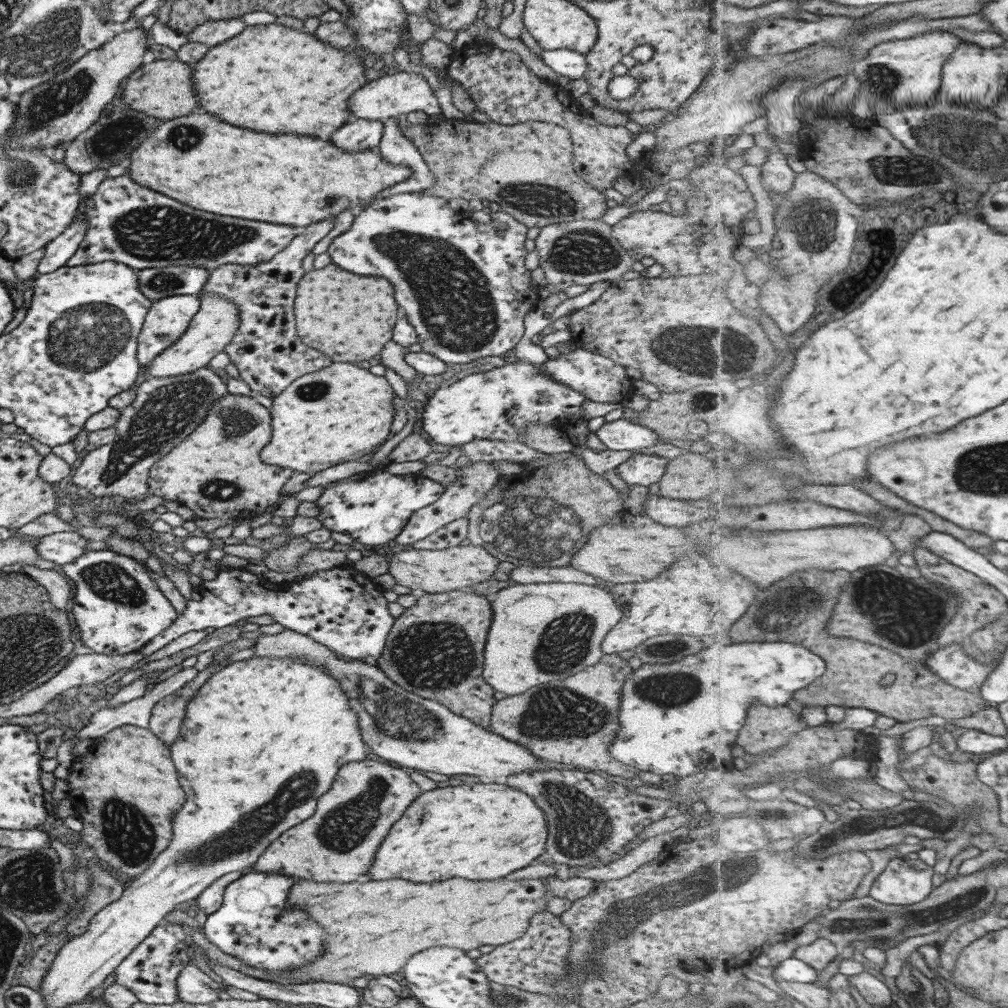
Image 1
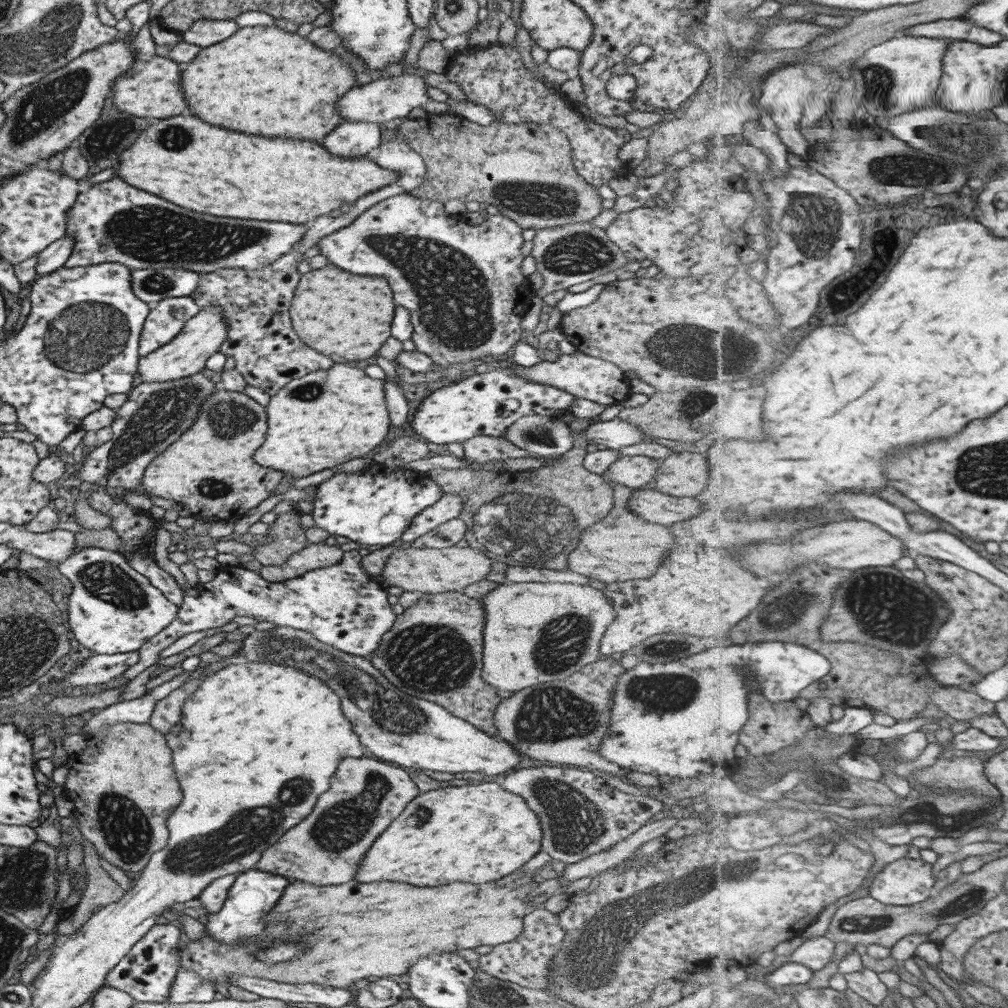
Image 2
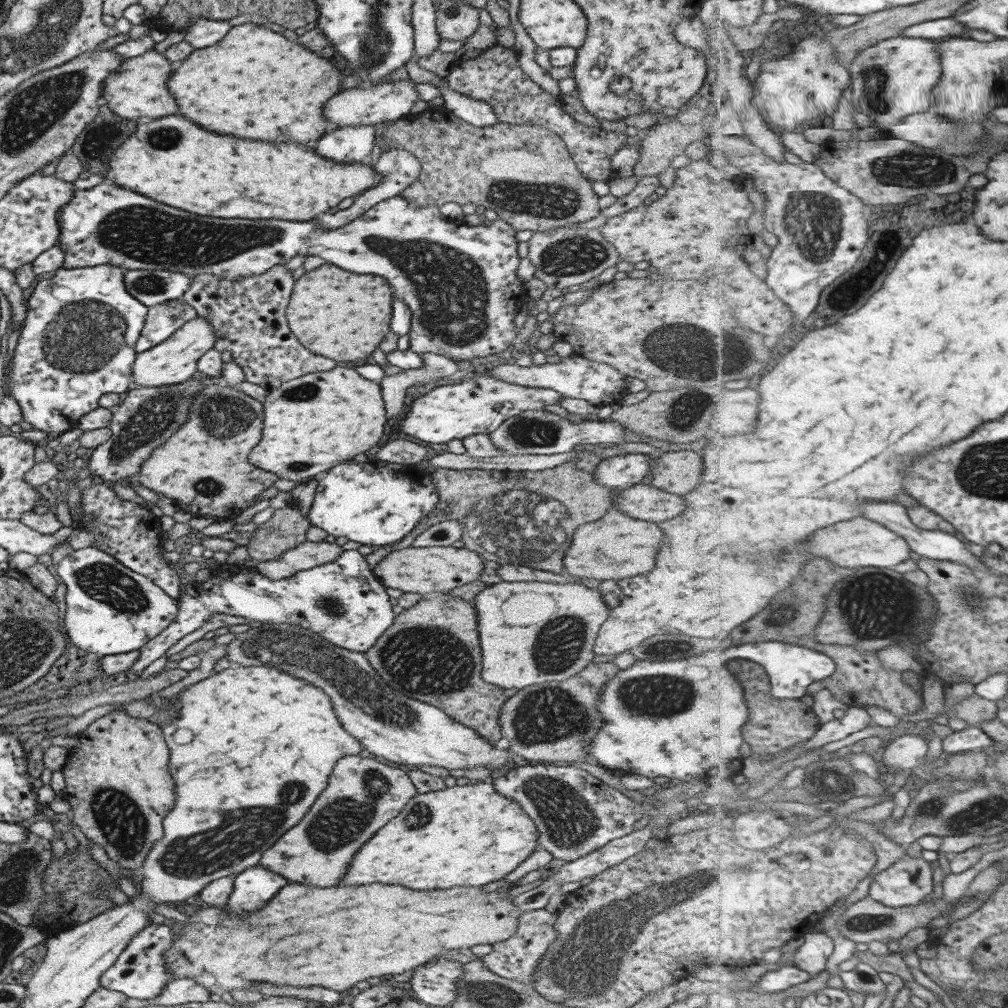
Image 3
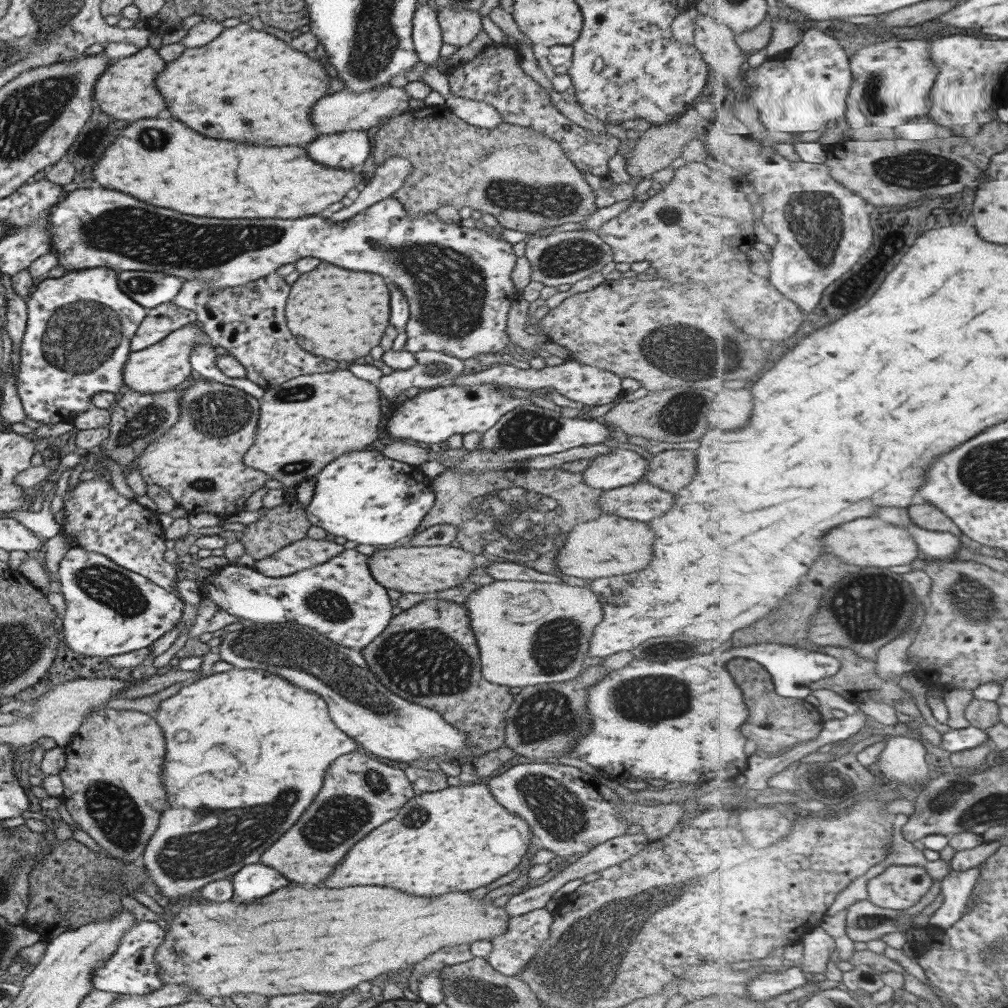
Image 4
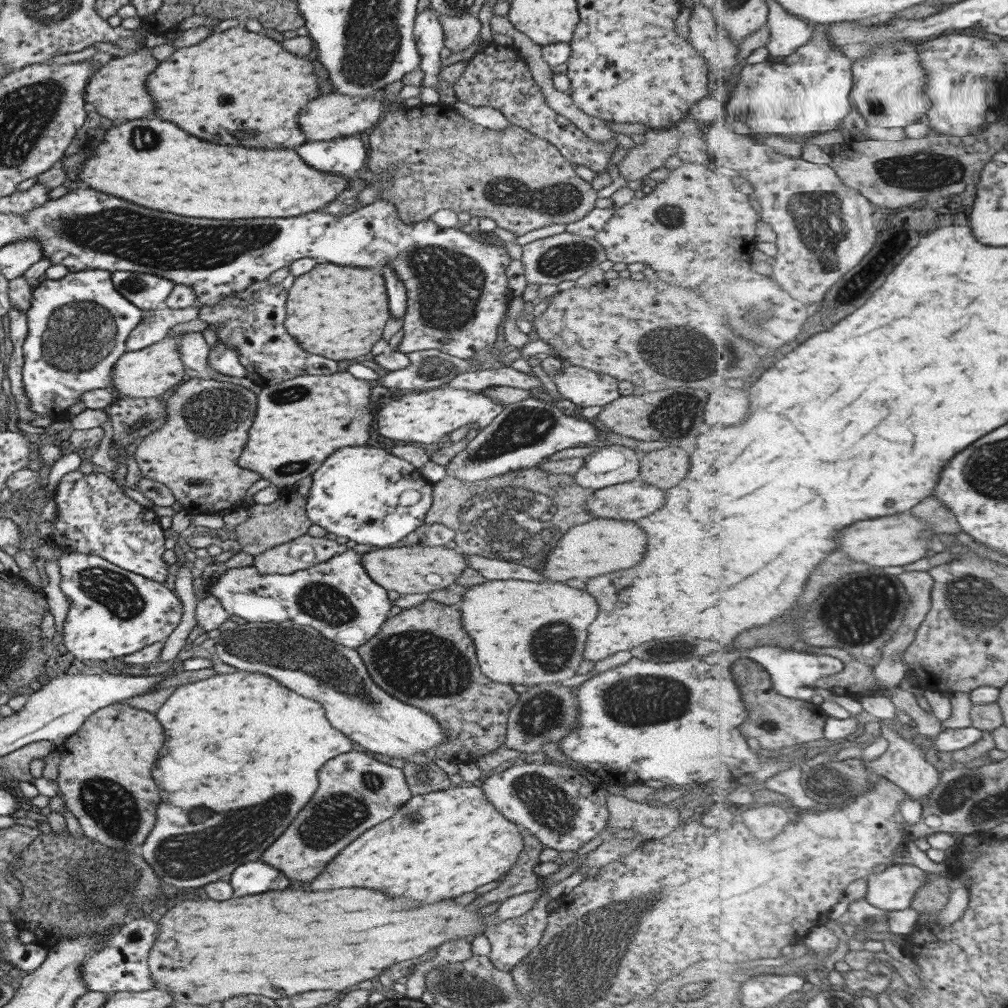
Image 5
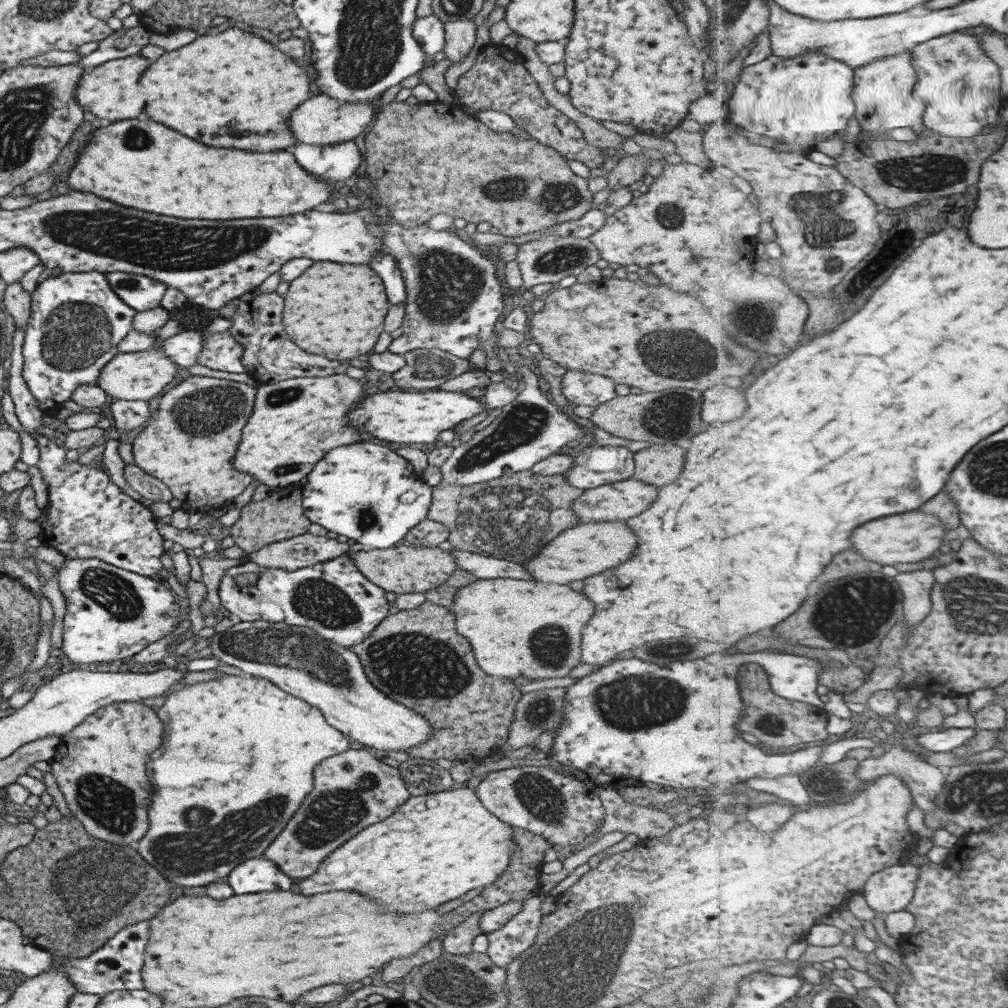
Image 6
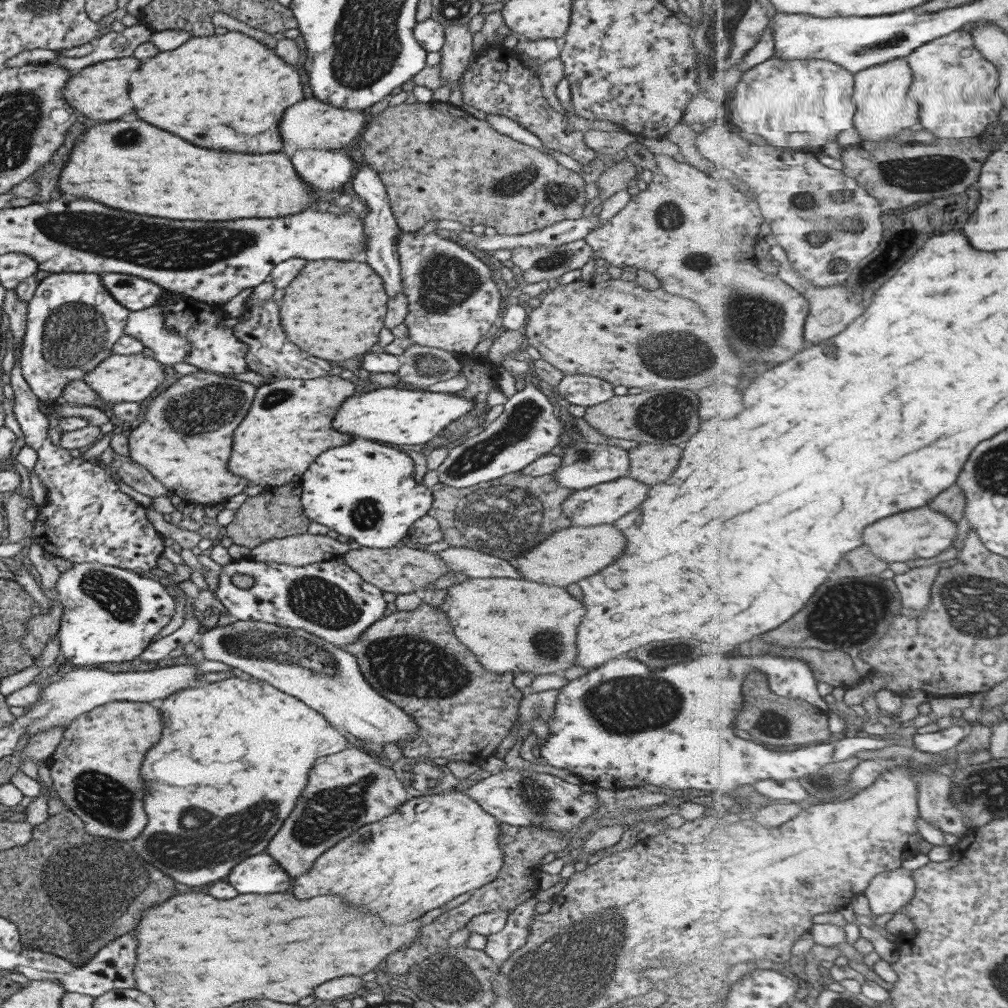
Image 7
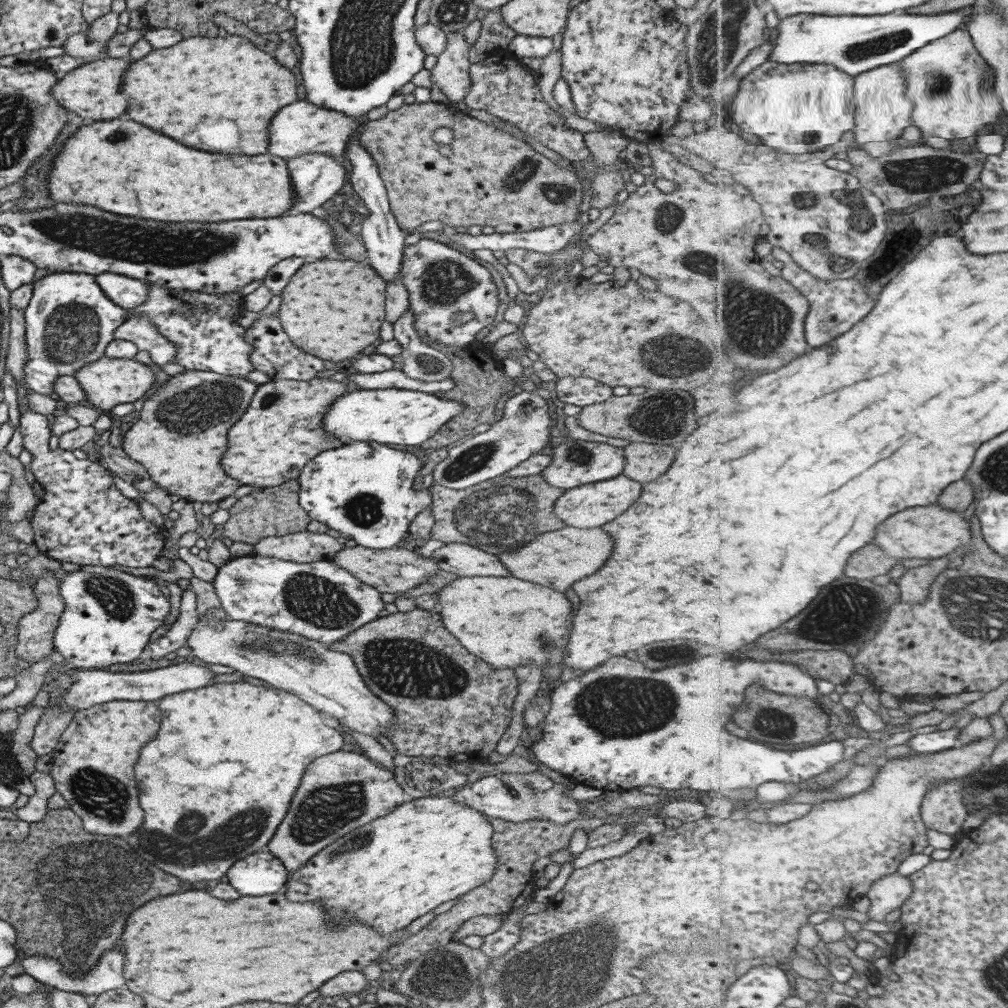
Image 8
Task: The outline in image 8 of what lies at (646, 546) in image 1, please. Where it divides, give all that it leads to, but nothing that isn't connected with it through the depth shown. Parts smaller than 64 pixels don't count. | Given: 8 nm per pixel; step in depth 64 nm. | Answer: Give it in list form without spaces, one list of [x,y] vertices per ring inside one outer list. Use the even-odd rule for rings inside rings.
[[[564,526],[560,530],[546,532],[536,536],[521,547],[500,553],[497,557],[510,570],[512,576],[530,580],[534,584],[542,584],[566,594],[569,587],[584,578],[594,574],[612,552],[612,538],[608,538],[604,528],[574,528]]]

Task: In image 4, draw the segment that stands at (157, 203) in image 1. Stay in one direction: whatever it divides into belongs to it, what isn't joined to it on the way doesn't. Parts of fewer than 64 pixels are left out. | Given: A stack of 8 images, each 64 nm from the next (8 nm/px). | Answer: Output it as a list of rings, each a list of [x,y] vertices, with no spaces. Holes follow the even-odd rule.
[[[94,185],[90,188],[78,188],[70,191],[65,199],[54,204],[50,207],[49,217],[47,218],[47,229],[51,232],[51,245],[49,248],[50,253],[56,253],[58,257],[58,263],[62,266],[66,272],[83,269],[96,269],[99,267],[107,267],[108,269],[114,269],[114,271],[145,271],[145,272],[158,272],[168,274],[170,276],[182,278],[184,281],[194,280],[198,278],[198,281],[204,281],[208,283],[207,286],[218,289],[228,289],[230,287],[240,287],[248,285],[248,282],[260,280],[260,278],[268,277],[270,273],[276,271],[281,266],[290,263],[296,263],[297,260],[302,258],[309,258],[314,256],[323,262],[330,262],[330,264],[336,264],[336,266],[344,266],[348,270],[366,270],[366,272],[374,272],[374,274],[380,274],[380,276],[388,276],[392,282],[398,282],[396,286],[400,286],[402,294],[408,298],[408,304],[410,306],[410,318],[406,324],[406,336],[407,341],[404,346],[404,350],[408,352],[416,353],[420,350],[435,350],[436,352],[444,352],[444,354],[452,355],[456,358],[466,360],[467,358],[473,358],[478,354],[495,353],[500,354],[500,351],[511,341],[509,340],[506,328],[508,328],[508,311],[513,306],[513,302],[518,300],[521,296],[516,290],[512,280],[511,273],[516,264],[517,257],[512,250],[512,244],[508,243],[502,238],[503,226],[497,225],[492,228],[491,231],[484,231],[482,229],[467,228],[461,224],[448,224],[440,221],[435,212],[429,212],[423,214],[418,218],[411,218],[406,214],[403,206],[399,200],[390,196],[384,200],[376,202],[372,206],[365,208],[362,212],[355,214],[347,221],[333,223],[329,221],[325,214],[312,215],[297,219],[279,219],[279,218],[261,218],[252,220],[216,220],[216,218],[196,218],[196,216],[184,216],[180,212],[174,212],[174,210],[166,210],[166,208],[156,208],[156,206],[150,206],[146,202],[140,202],[128,194],[120,194],[116,190],[108,190],[103,186]]]

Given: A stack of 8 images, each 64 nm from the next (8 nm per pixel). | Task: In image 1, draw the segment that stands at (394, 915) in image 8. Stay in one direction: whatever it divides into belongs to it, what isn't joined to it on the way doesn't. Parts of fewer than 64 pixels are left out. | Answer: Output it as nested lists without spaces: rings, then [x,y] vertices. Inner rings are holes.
[[[489,781],[474,786],[460,783],[436,787],[436,790],[423,791],[408,806],[408,812],[390,827],[377,848],[368,876],[370,880],[404,878],[412,882],[440,882],[452,876],[468,880],[496,880],[530,866],[538,856],[545,855],[547,836],[546,815],[525,792]]]

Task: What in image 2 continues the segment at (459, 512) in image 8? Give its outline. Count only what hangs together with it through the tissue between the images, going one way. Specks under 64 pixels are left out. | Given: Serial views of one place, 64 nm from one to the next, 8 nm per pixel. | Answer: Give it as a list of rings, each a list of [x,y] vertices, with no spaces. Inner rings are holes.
[[[573,418],[569,424],[572,432],[572,448],[553,465],[546,465],[534,471],[490,471],[477,472],[474,468],[438,468],[426,472],[444,493],[457,494],[463,498],[463,507],[457,516],[466,525],[464,540],[468,546],[483,552],[491,560],[510,566],[529,566],[562,570],[568,568],[568,556],[576,548],[580,534],[587,526],[600,522],[614,508],[612,485],[601,475],[594,474],[582,466],[583,458],[591,450],[583,431],[591,425],[592,419]]]

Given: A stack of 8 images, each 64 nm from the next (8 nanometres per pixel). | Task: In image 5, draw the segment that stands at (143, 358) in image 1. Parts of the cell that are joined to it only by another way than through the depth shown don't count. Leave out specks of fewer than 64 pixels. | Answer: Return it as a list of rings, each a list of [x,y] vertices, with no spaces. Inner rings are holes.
[[[165,303],[154,310],[145,311],[143,320],[132,330],[125,342],[126,350],[136,352],[155,345],[166,338],[174,326],[190,322],[197,317],[199,317],[199,310],[196,307],[174,309],[168,308]]]

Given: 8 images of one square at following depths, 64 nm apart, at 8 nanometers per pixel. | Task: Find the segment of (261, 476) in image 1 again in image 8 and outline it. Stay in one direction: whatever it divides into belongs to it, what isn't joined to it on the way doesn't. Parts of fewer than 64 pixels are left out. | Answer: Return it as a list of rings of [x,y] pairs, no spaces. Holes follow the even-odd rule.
[[[188,370],[152,390],[140,419],[123,431],[123,451],[137,463],[143,464],[150,478],[169,494],[178,494],[192,502],[219,502],[240,487],[241,482],[226,476],[220,468],[220,458],[228,444],[228,428],[240,420],[252,401],[258,386],[244,377]]]

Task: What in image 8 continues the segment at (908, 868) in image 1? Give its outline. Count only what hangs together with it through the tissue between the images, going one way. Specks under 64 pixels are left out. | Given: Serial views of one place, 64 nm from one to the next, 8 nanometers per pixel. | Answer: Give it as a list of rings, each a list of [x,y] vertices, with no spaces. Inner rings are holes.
[[[899,871],[876,881],[867,895],[873,902],[868,912],[870,919],[886,922],[894,910],[903,908],[907,900],[914,896],[914,892],[913,878],[904,877]]]

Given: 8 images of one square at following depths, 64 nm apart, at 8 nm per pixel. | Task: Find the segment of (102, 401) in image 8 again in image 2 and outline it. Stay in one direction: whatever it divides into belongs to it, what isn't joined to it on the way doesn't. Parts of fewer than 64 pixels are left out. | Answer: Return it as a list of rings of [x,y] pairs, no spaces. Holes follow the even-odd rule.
[[[208,304],[188,321],[182,328],[182,332],[172,338],[170,342],[158,350],[153,350],[150,354],[139,357],[137,382],[168,382],[200,372],[202,368],[205,368],[208,357],[219,351],[220,345],[223,344],[224,339],[227,339],[228,330],[230,327],[224,319],[223,310],[219,306]]]

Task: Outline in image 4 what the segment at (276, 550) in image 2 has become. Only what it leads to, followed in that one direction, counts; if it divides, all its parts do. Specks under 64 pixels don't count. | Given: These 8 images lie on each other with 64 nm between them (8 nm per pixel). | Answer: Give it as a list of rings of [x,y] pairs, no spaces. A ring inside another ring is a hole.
[[[286,491],[284,502],[273,508],[263,508],[264,516],[258,521],[252,522],[246,526],[242,535],[241,543],[245,546],[245,551],[252,559],[260,560],[261,558],[273,555],[276,550],[280,550],[289,544],[295,543],[302,538],[307,537],[311,522],[307,517],[307,509],[292,494]]]

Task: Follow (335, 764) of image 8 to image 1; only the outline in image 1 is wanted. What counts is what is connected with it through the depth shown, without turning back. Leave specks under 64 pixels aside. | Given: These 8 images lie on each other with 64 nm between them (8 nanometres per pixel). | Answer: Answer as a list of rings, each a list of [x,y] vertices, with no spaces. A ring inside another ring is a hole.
[[[367,759],[348,762],[340,768],[330,792],[318,798],[314,814],[292,830],[285,830],[264,849],[253,870],[316,882],[354,882],[368,872],[390,827],[422,793],[399,766]]]

